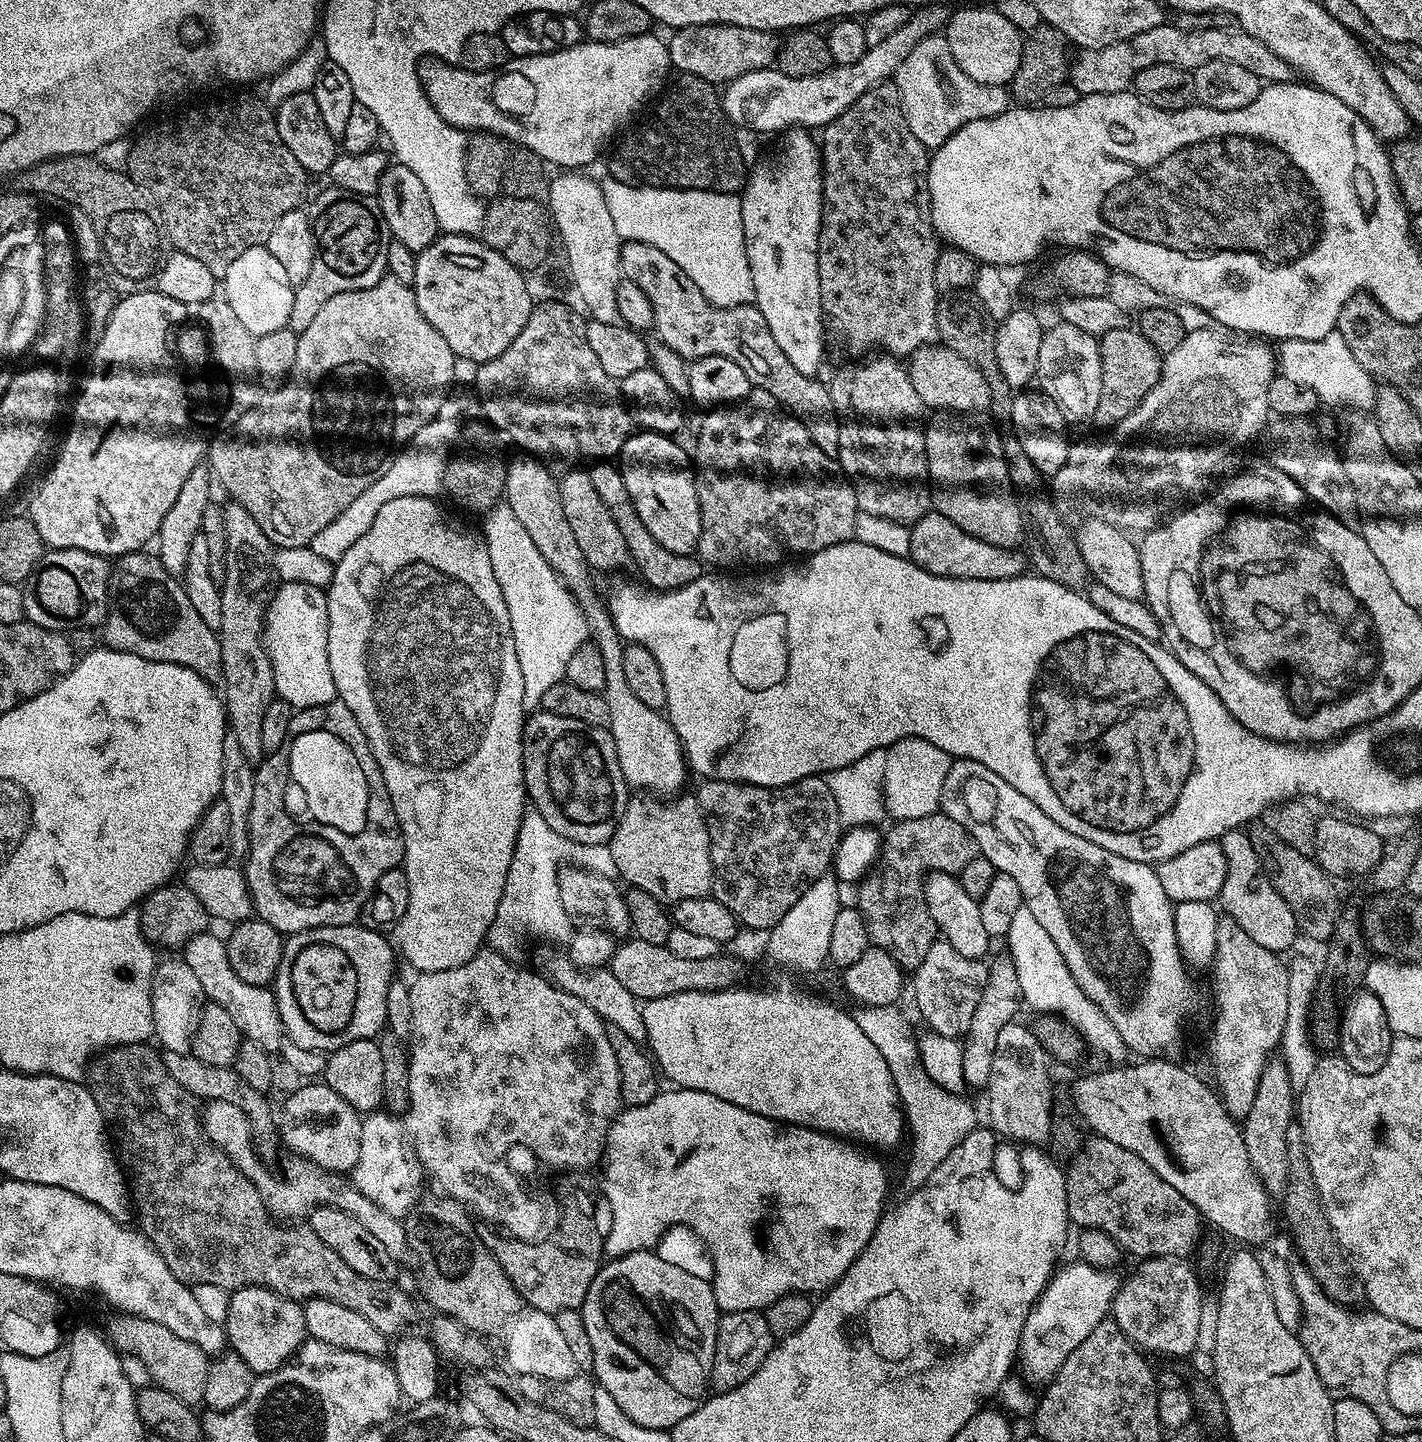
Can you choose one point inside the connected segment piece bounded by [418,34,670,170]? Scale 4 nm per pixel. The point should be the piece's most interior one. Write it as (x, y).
(563, 106)

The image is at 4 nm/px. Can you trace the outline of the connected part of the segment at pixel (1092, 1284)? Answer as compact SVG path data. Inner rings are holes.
M1083 1262L1075 1263L1066 1265L1064 1269L1061 1267L1053 1275L1052 1279L1048 1281L1048 1285L1045 1286L1040 1299L1029 1310L1026 1326L1022 1326L1018 1362L1019 1365L1021 1363L1024 1366L1025 1372L1032 1380L1051 1381L1056 1371L1062 1366L1062 1362L1066 1362L1066 1358L1070 1358L1070 1354L1074 1354L1074 1350L1078 1350L1078 1346L1082 1346L1082 1342L1086 1342L1086 1338L1090 1338L1090 1330L1094 1330L1094 1326L1098 1326L1098 1322L1109 1319L1112 1311L1112 1299L1115 1298L1118 1287L1118 1280L1112 1277L1113 1273Z

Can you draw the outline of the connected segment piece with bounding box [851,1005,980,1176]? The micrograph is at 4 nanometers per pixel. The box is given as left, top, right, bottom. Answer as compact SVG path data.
M861 1005L851 1015L870 1042L878 1047L878 1052L886 1059L891 1077L899 1092L900 1105L904 1110L905 1123L912 1136L912 1155L909 1156L906 1170L910 1174L927 1176L936 1169L946 1155L958 1146L976 1127L980 1120L975 1108L961 1093L946 1090L938 1085L927 1073L922 1062L919 1041L912 1036L910 1026L897 1005L874 1007Z

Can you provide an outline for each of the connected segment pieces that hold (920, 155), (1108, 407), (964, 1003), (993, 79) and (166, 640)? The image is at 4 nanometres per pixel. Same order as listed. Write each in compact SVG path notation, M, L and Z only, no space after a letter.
M885 82L866 90L854 106L850 106L834 122L825 124L822 129L822 163L824 166L824 217L820 219L820 241L818 242L818 278L820 279L820 305L824 311L826 332L832 336L852 356L860 356L871 348L881 344L887 355L892 358L908 358L917 352L921 346L928 346L937 339L936 310L938 307L938 291L935 284L936 260L941 254L941 249L936 248L938 237L932 229L932 203L928 193L928 162L929 149L914 138L910 126L906 126L906 118L902 110L902 102L898 94L898 86L894 82Z
M1132 326L1110 330L1105 336L1099 337L1099 342L1102 394L1098 397L1098 410L1094 410L1090 420L1100 428L1111 430L1140 405L1146 394L1150 394L1160 377L1162 354L1154 346L1150 346L1144 335Z
M942 938L931 944L926 958L914 969L916 977L913 980L911 977L910 988L916 991L917 1010L935 1035L960 1038L967 1033L970 1018L974 1018L974 1010L978 1010L982 990L988 984L988 969L984 960L963 957Z
M995 7L960 8L957 12L955 9L948 17L946 35L950 42L950 54L954 54L954 62L958 62L958 66L962 66L962 70L970 74L974 82L1011 85L1022 58L1024 41L1020 31L1006 22L1006 18L1002 18Z
M144 550L128 552L111 565L108 614L102 625L103 643L115 652L138 654L138 658L153 660L156 664L181 664L193 668L205 678L219 677L222 662L219 635L210 626L206 626L206 622L202 622L202 617L198 610L194 610L190 598L186 598L183 583L177 577L171 576L155 555L147 556L146 553Z

